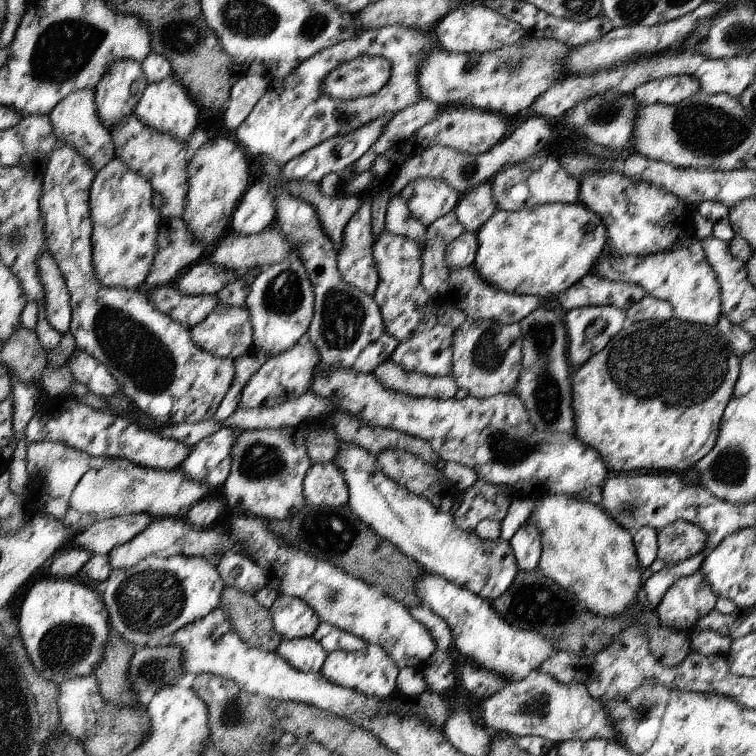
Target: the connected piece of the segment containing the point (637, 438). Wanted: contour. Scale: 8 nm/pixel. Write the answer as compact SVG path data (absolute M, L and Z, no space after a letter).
M674 316L670 320L664 320L664 322L646 320L646 322L627 323L604 346L604 350L594 354L584 366L572 371L572 408L574 410L574 425L576 426L574 435L586 446L594 448L600 454L600 458L602 458L611 474L636 474L640 472L683 474L688 469L692 469L699 460L702 460L716 446L722 416L724 416L724 410L726 410L726 406L728 406L728 402L734 394L734 387L739 377L739 366L739 358L728 342L728 338L714 325L691 323Z

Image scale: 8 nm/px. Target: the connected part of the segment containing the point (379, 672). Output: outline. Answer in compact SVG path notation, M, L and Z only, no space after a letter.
M370 643L358 652L334 651L327 653L320 670L320 674L332 684L377 698L387 698L397 688L398 673L399 668L396 666L396 662L388 656L388 652L382 646L374 646Z

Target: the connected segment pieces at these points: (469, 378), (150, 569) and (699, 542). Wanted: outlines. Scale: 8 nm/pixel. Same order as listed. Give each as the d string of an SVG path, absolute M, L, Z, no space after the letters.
M467 319L452 336L451 375L468 397L487 399L514 392L522 370L522 341L519 323L500 324L491 320Z
M176 554L169 557L149 556L134 567L111 569L108 580L102 586L102 599L109 611L109 622L116 635L135 648L144 645L169 645L174 633L188 624L202 620L220 607L220 596L226 583L217 570L215 561L200 556Z
M675 520L658 531L657 557L667 564L688 560L706 550L708 536L702 528L685 520Z

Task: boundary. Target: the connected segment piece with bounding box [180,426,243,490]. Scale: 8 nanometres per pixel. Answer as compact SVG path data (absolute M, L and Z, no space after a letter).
M226 426L220 428L212 436L191 447L190 456L180 469L186 476L190 476L190 480L198 480L215 490L221 489L231 471L232 446L242 431Z

